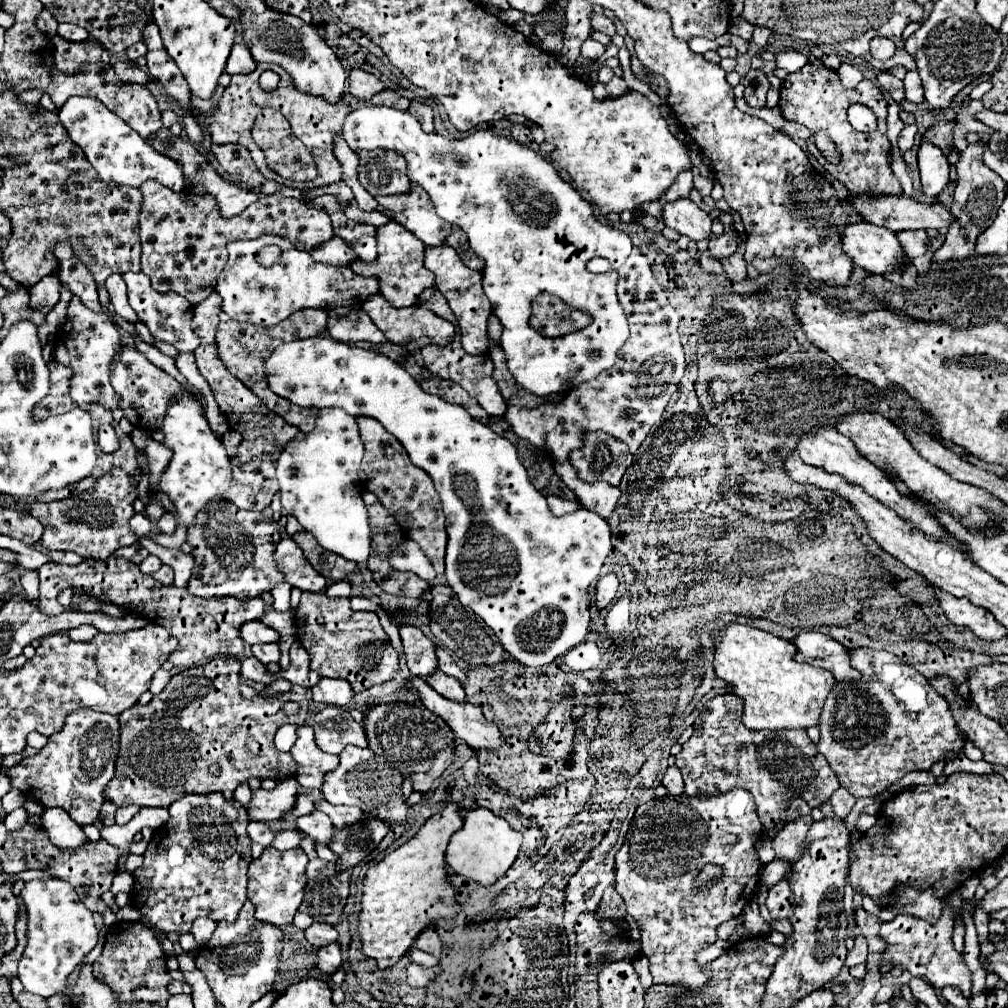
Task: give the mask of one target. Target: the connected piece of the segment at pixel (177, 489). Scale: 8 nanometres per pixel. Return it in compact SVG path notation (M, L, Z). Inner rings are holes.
M187 391L179 393L173 405L169 405L163 423L163 433L165 433L163 443L173 449L173 459L165 469L165 473L161 475L159 491L173 501L175 513L179 515L181 523L191 527L195 523L195 515L207 503L217 501L219 495L229 487L231 461L221 439L209 429L201 405L193 397L189 397Z

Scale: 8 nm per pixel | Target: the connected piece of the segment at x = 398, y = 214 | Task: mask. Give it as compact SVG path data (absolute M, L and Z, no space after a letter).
M411 183L411 191L403 195L387 195L377 197L377 201L395 213L395 221L409 229L413 235L419 235L423 243L429 245L443 245L445 239L451 235L451 223L443 221L427 199L427 193L417 185Z

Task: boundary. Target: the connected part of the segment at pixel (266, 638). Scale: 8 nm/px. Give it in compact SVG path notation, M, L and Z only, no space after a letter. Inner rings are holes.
M251 621L251 623L243 623L241 639L245 643L249 643L249 645L255 645L255 643L277 643L279 635L277 635L277 631L273 631L271 627L263 625L261 621Z

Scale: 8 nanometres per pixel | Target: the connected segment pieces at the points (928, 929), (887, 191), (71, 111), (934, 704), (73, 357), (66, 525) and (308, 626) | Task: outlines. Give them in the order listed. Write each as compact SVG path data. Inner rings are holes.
M955 893L955 899L943 907L943 915L939 917L939 923L927 923L923 919L917 919L913 915L897 915L893 921L881 925L881 939L887 941L887 951L881 955L881 961L889 961L891 965L901 965L905 971L909 971L915 977L921 977L929 981L937 991L951 985L963 991L967 999L971 999L971 971L965 965L961 953L955 951L951 933L955 923L955 911L959 911L959 895Z
M807 63L795 73L789 73L787 79L781 85L781 115L787 121L801 123L805 125L811 133L815 131L825 131L835 145L839 147L843 159L839 165L831 165L825 157L817 157L817 161L825 167L827 173L831 173L837 181L841 181L851 193L859 191L869 191L869 193L883 193L883 195L903 195L901 183L895 177L891 163L889 163L889 153L891 153L891 143L887 139L887 101L881 93L881 87L873 81L863 79L855 89L845 89L839 81L837 71L817 65L817 63ZM853 103L867 105L875 117L877 117L877 129L871 133L861 133L855 131L849 121L847 121L847 107Z
M71 97L63 109L59 109L59 121L67 129L69 137L85 151L89 163L95 167L99 177L105 183L113 185L129 185L139 187L147 179L155 179L171 191L183 191L183 171L181 165L173 159L157 153L151 145L147 145L137 131L133 131L123 119L111 113L99 99L91 97Z
M851 649L851 667L861 673L857 681L837 681L827 695L821 717L819 731L821 739L817 743L819 753L829 761L841 787L845 787L853 797L875 797L887 787L911 771L929 771L933 763L945 761L947 753L959 755L965 747L965 737L955 733L955 721L947 707L947 701L935 693L929 681L911 665L903 663L897 655L889 651L873 649Z
M73 297L69 303L67 321L59 329L55 339L57 339L55 351L53 351L55 361L73 369L71 399L75 399L75 403L81 409L87 409L91 403L101 403L107 409L115 407L119 403L119 397L109 383L109 365L121 347L121 339L111 317L107 313L95 313L83 307L81 299Z
M115 467L113 471L109 471L107 475L103 475L95 487L91 489L91 495L87 497L79 497L77 501L73 499L63 499L63 501L53 501L53 503L39 503L35 501L29 509L29 513L39 519L45 527L43 537L41 537L41 545L49 551L75 551L79 555L89 555L93 559L107 559L111 557L117 549L127 547L131 543L137 543L137 535L129 529L129 519L135 515L131 503L137 499L137 487L131 485L131 481L127 481L125 471Z
M303 593L301 603L297 607L297 615L295 615L295 625L297 625L299 643L311 655L311 669L317 671L321 677L347 679L355 693L361 693L365 689L371 689L373 685L391 681L395 677L395 671L399 669L399 655L393 649L387 633L383 631L377 613L353 611L349 605L349 599L327 597L325 593Z

